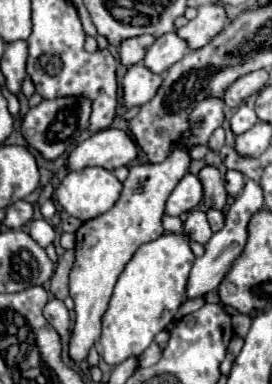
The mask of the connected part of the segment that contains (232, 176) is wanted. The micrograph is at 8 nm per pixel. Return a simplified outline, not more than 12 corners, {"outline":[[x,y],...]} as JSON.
{"outline":[[226,172],[226,192],[236,198],[244,188],[244,176]]}

